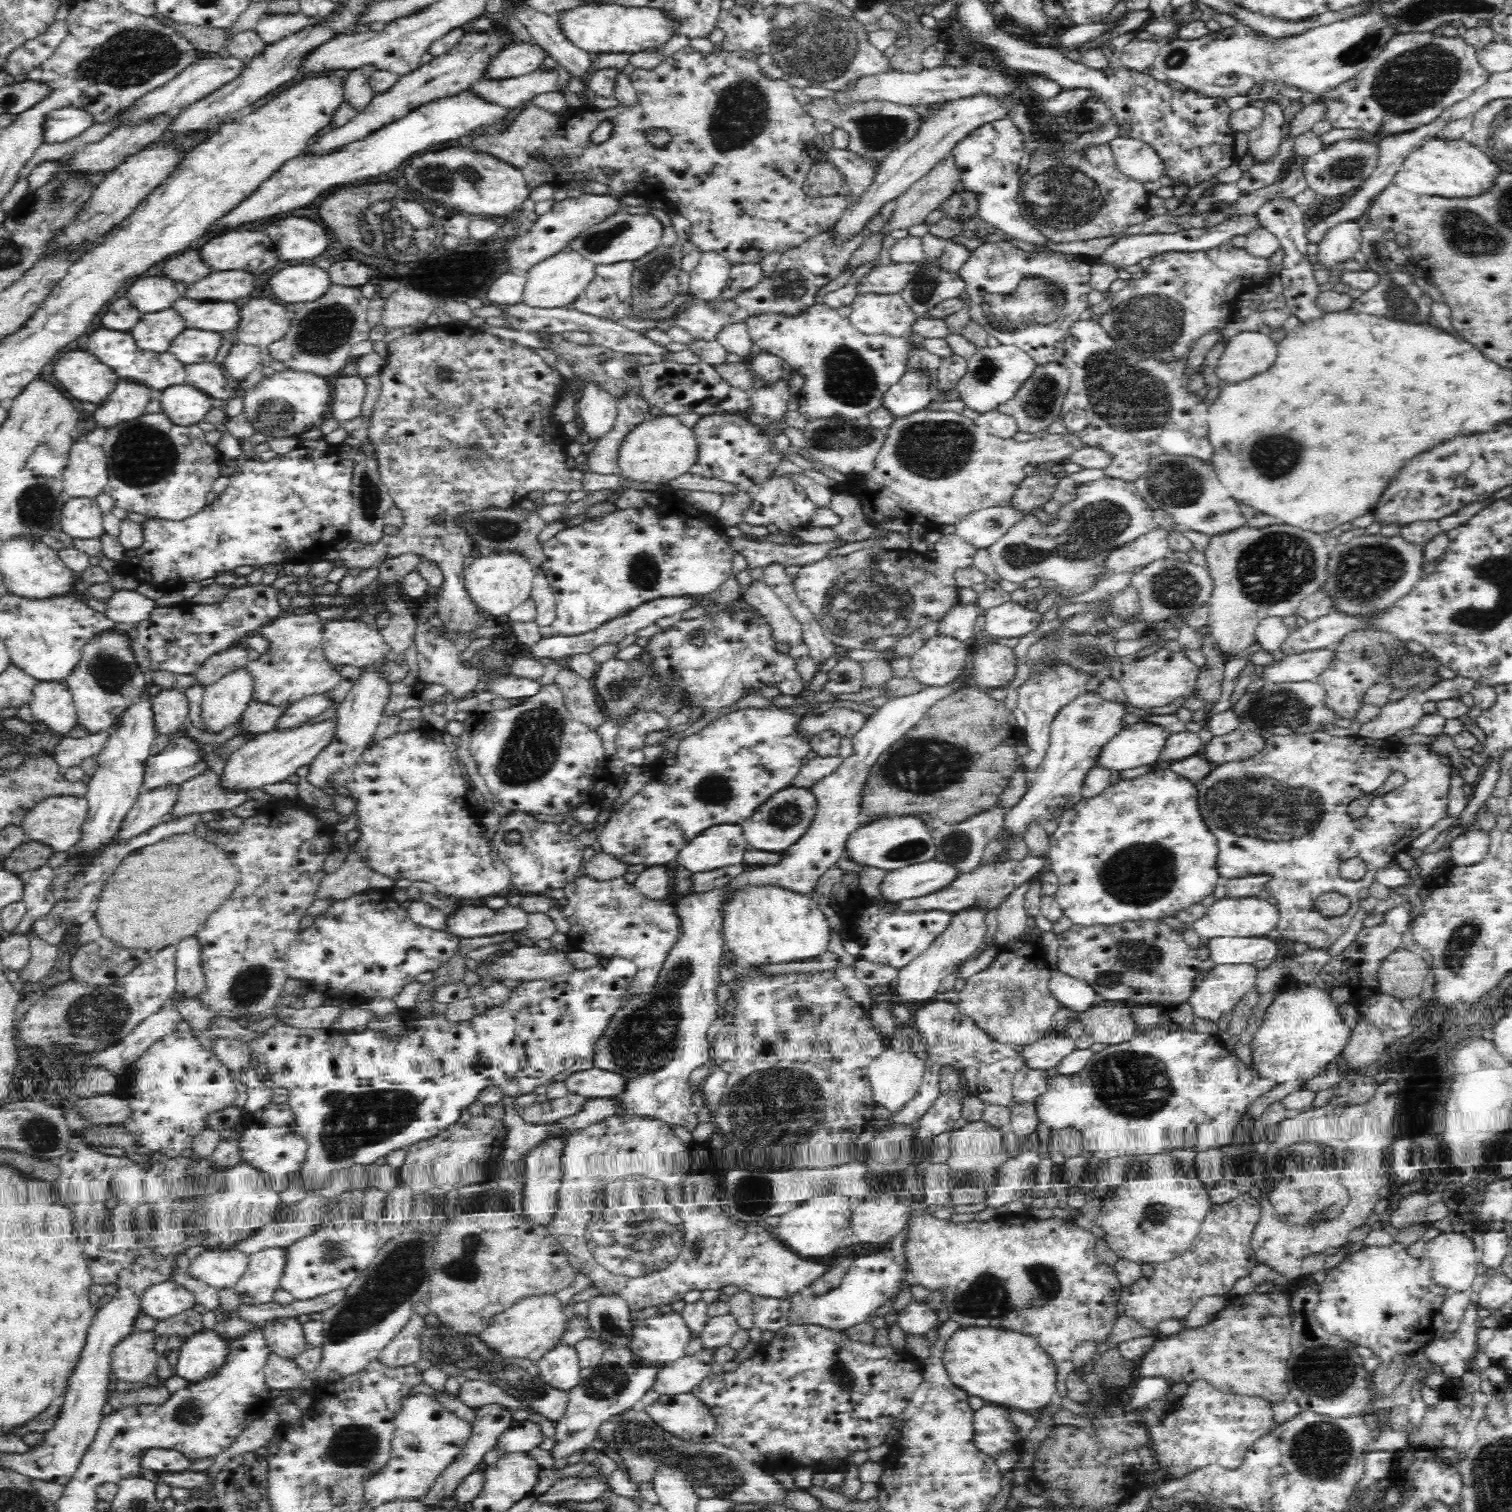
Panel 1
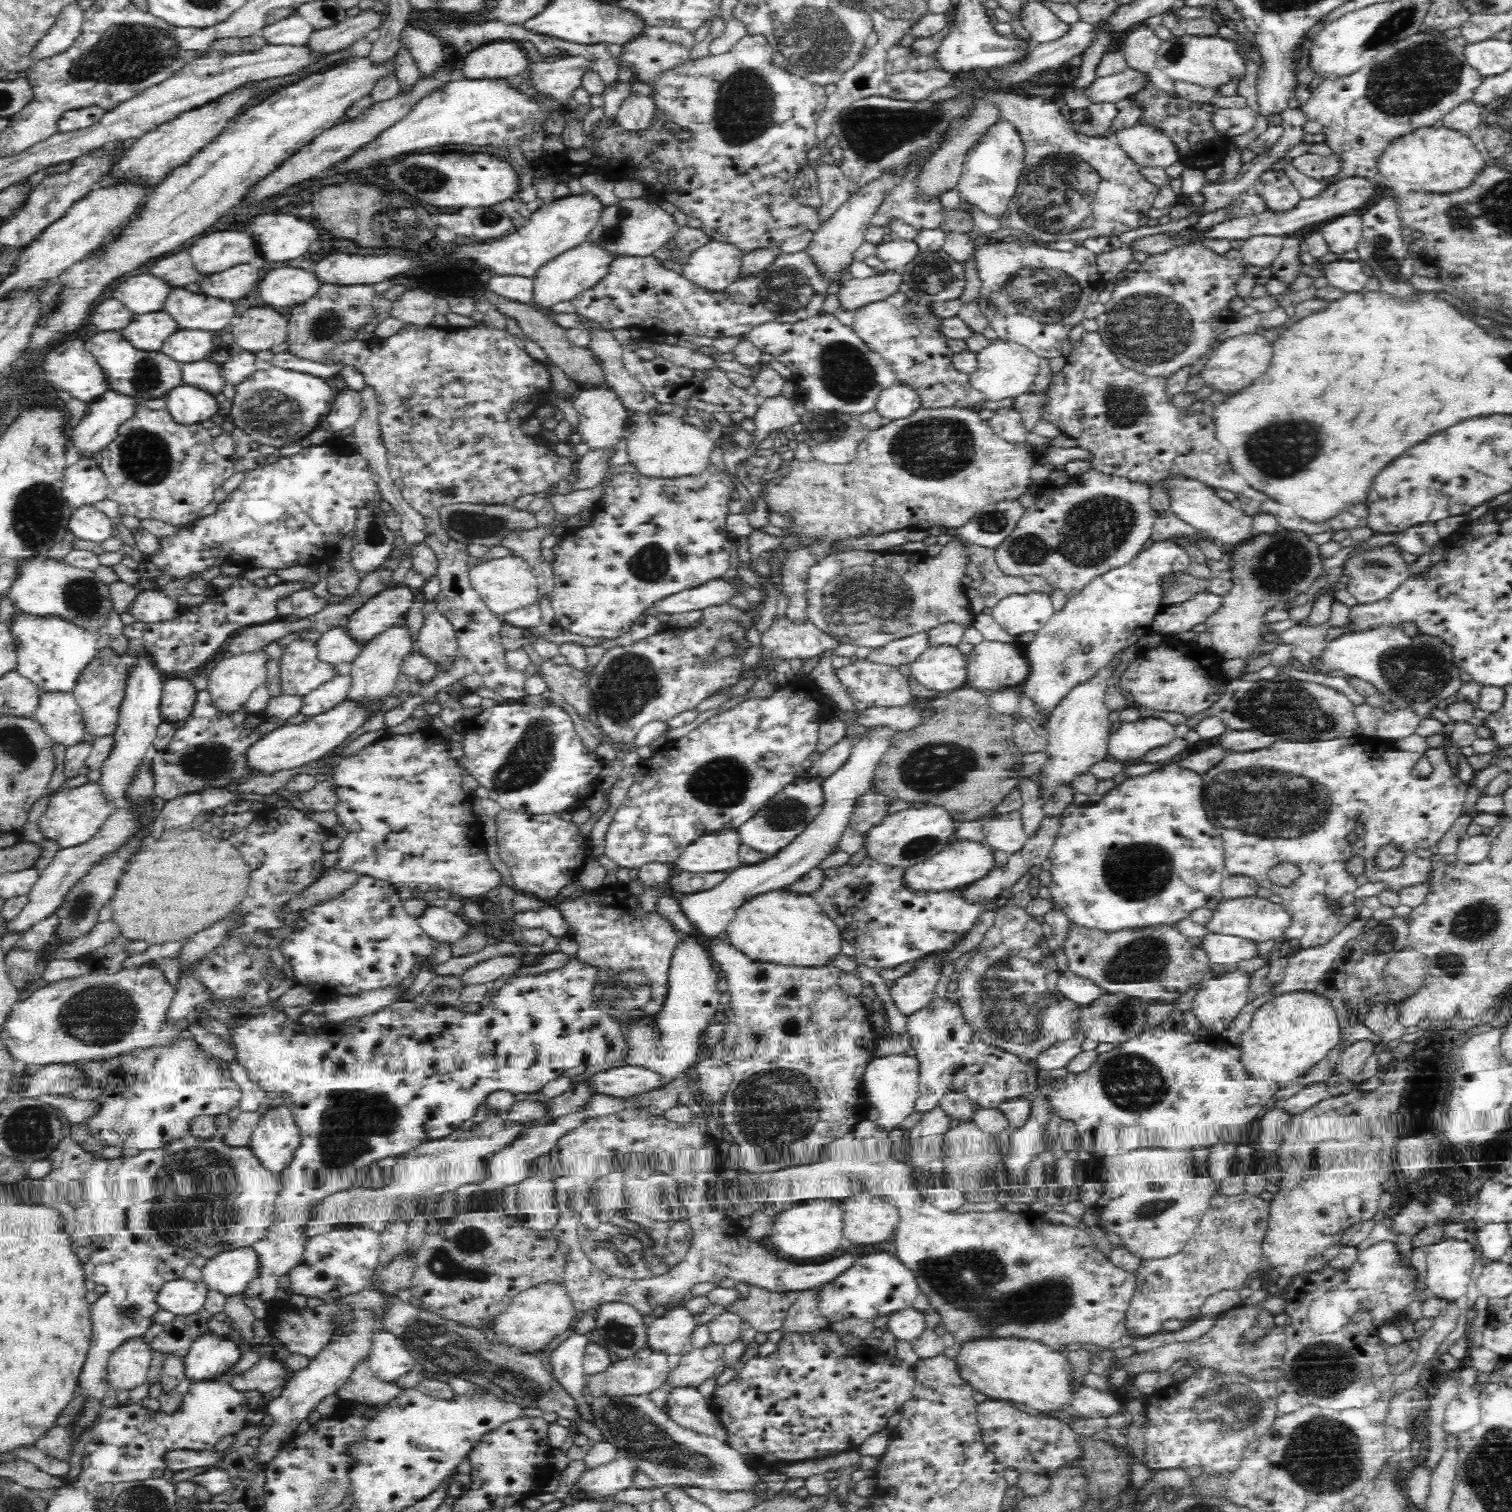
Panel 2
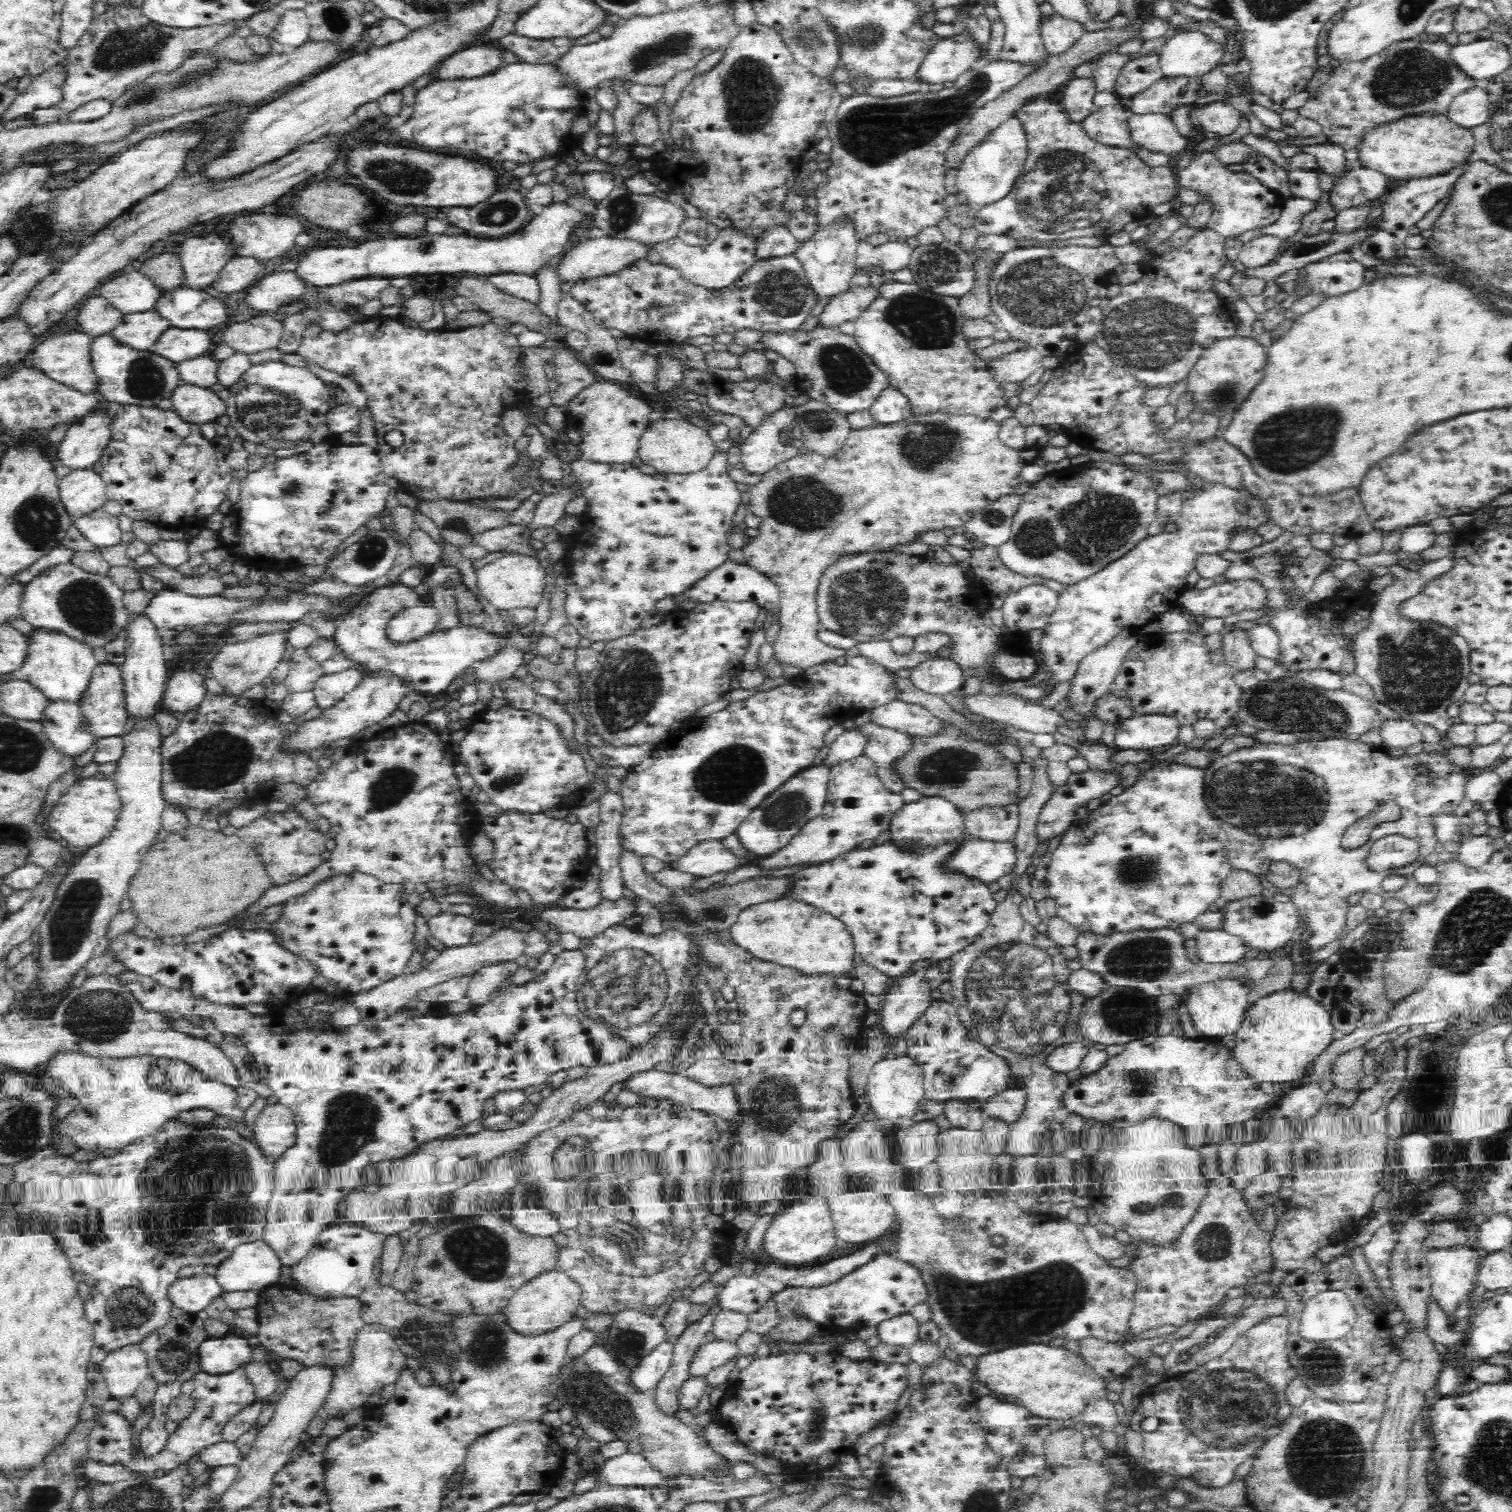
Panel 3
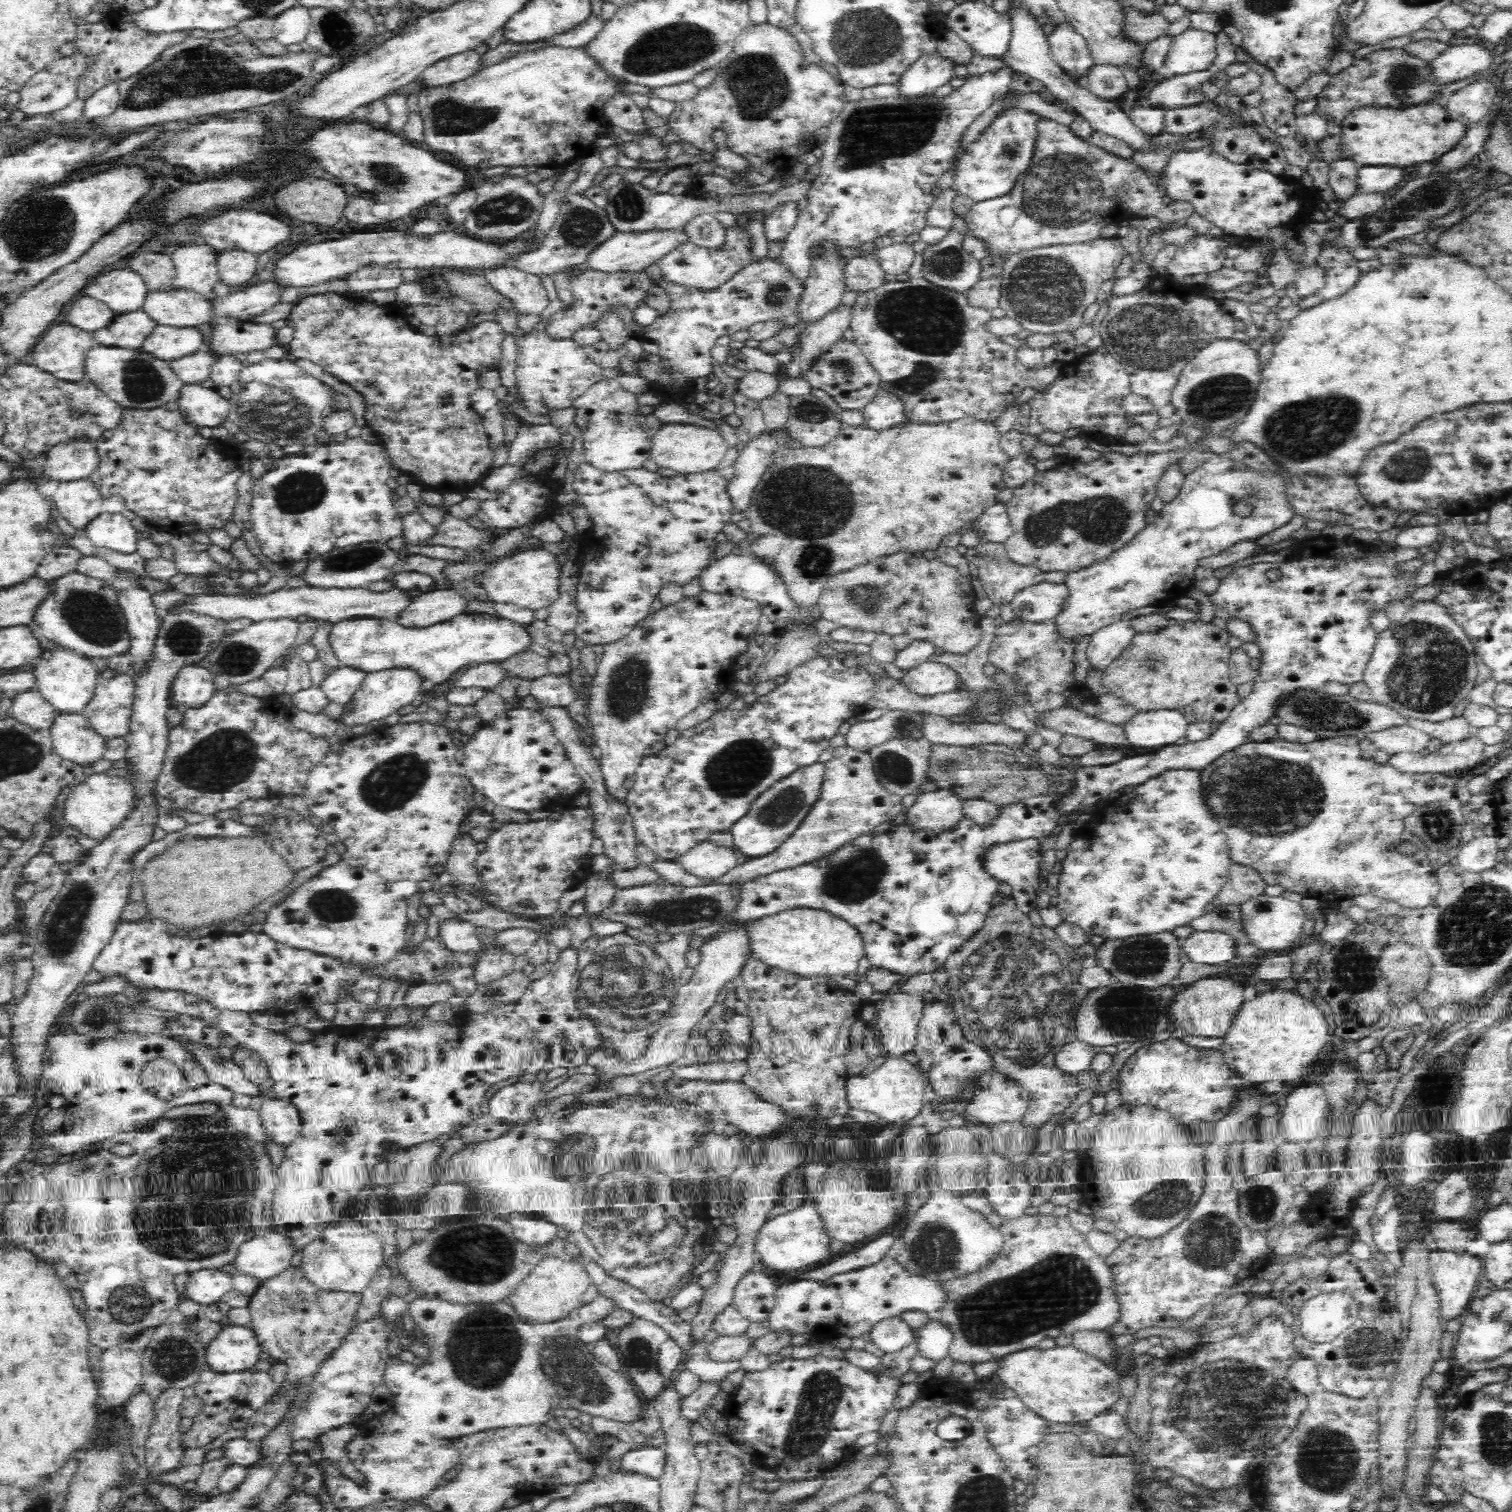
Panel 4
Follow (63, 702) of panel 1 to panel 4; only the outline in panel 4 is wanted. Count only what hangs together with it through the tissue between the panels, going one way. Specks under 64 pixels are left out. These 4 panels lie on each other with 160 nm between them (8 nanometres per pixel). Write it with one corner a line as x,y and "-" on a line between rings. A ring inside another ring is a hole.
59,714
49,732
51,733
53,749
67,764
92,766
92,764
96,764
98,760
104,759
104,754
106,754
106,738
95,733
90,722
88,722
82,714

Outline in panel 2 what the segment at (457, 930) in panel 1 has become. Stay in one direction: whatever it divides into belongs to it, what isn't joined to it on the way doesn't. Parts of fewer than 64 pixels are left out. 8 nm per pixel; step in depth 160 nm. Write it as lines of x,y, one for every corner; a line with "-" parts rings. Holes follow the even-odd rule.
548,906
538,910
515,913
514,923
523,928
545,928
552,936
558,938
568,934
568,921
564,919
564,913
559,908

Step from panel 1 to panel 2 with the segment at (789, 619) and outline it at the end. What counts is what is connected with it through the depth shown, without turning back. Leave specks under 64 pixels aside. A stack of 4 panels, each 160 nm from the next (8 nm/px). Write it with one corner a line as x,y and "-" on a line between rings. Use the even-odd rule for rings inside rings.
785,617
773,620
770,628
762,633
761,643
772,651
774,657
787,662
833,653
839,645
835,638
822,632
812,621
794,626

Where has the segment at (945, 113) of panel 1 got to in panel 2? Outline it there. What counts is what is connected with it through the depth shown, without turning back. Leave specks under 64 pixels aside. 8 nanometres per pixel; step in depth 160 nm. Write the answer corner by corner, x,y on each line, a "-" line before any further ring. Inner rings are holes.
885,175
880,181
872,182
863,187
855,196
850,197
820,228
814,233
813,240
805,249
806,255
812,259
818,274
828,282
840,282
844,274
853,264
854,252
858,251
865,242
865,232
870,226
870,220
876,208
882,204
884,194
894,186
894,179

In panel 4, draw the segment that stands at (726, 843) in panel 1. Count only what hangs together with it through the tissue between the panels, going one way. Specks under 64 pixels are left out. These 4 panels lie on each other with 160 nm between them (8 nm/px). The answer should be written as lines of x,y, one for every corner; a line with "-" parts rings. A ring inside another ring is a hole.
708,840
693,846
676,858
676,862
688,874
704,881
722,878
738,866
734,848
716,846

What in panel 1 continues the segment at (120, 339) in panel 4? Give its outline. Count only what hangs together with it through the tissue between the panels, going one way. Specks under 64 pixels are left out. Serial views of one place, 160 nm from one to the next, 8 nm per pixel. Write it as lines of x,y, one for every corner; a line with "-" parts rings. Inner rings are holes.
172,308
151,314
144,314
140,322
130,330
140,350
163,353
168,350
172,338
186,329
184,320

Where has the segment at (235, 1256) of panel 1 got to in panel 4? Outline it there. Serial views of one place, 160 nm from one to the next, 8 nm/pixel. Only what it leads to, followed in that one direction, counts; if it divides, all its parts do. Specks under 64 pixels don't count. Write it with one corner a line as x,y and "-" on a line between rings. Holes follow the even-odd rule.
272,1224
264,1233
243,1242
232,1263
239,1273
261,1282
289,1268
297,1250
294,1239

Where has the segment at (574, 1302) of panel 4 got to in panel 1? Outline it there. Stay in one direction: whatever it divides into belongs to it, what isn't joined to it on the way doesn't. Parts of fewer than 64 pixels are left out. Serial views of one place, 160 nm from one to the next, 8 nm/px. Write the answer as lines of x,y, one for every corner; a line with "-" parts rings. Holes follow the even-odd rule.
556,1294
528,1295
515,1302
508,1310
497,1314
480,1334
488,1347
502,1356
512,1356
539,1361
546,1351
560,1343
569,1317

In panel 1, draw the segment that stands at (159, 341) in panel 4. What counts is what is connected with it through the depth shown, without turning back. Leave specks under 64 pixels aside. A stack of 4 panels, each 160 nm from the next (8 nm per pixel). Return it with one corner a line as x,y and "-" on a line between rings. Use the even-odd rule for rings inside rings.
185,329
178,334
172,344
170,352
185,365
199,362
214,363
214,358
221,346
221,335
208,330

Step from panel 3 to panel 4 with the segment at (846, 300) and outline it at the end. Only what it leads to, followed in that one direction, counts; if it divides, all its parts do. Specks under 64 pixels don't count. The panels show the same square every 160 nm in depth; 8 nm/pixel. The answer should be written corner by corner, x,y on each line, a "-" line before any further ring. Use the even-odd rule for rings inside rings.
841,303
838,308
830,311
823,320
808,325
801,331
800,352
786,365
788,377
803,378
806,372
812,370
820,356
824,356
836,342
843,339
842,336
849,329
852,320
851,307

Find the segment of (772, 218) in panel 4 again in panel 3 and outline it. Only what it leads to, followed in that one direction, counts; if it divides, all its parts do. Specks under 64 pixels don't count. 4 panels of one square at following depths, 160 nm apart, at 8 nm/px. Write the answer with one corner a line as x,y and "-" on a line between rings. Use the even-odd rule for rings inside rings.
774,224
757,238
757,260
780,258
795,254
799,248
797,239
787,224

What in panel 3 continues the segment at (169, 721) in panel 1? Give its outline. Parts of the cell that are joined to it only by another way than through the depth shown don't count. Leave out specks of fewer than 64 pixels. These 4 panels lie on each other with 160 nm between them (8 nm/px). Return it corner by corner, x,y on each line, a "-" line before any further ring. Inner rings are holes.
190,667
174,673
167,682
159,709
173,713
194,710
208,694
205,680

